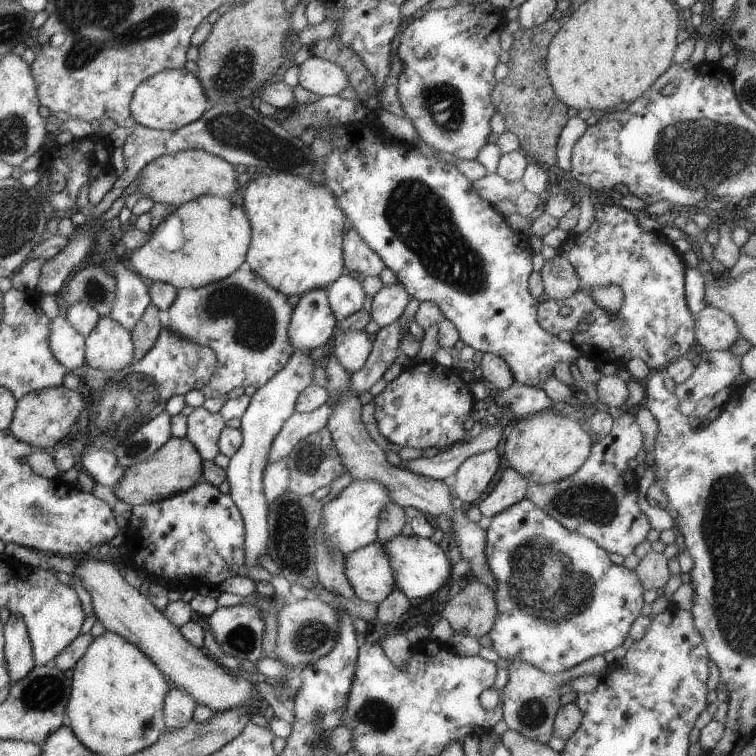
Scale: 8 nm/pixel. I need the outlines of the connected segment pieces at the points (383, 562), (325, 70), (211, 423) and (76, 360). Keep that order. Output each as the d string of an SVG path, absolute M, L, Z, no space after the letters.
M378 540L349 554L344 572L360 600L379 605L395 589L388 555Z
M313 56L299 64L299 84L302 88L325 97L338 95L351 84L351 80L337 64Z
M196 407L186 417L186 438L194 444L203 460L213 461L219 453L219 438L226 420L218 413Z
M62 317L51 322L50 348L70 372L79 373L85 365L85 338Z

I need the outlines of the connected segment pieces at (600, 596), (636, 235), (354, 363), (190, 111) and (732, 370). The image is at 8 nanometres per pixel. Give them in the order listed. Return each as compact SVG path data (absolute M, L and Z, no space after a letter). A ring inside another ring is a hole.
M528 497L491 518L487 529L486 562L497 580L497 617L489 635L500 657L524 661L545 673L557 675L596 655L622 645L631 624L641 615L645 588L635 571L614 564L609 552L596 542L562 526Z
M606 206L605 208L600 208L595 212L594 216L595 220L592 222L592 225L588 230L582 233L578 234L570 234L570 236L564 241L564 244L558 249L559 255L561 257L564 257L567 261L570 261L572 263L572 266L576 269L576 272L578 273L578 276L580 277L580 284L581 286L579 289L572 293L568 298L565 299L550 299L547 297L544 297L541 299L539 303L539 309L538 309L538 322L540 323L540 326L546 330L546 332L549 332L550 334L553 334L554 336L557 336L559 332L562 332L562 330L568 330L568 332L574 332L579 325L580 320L582 320L582 316L586 314L587 312L590 312L591 314L591 324L590 328L588 328L587 332L583 333L573 333L573 340L572 342L575 344L576 347L578 347L581 350L581 353L584 356L587 356L588 358L592 358L592 360L597 360L598 364L601 363L610 363L610 362L619 362L623 366L628 363L629 360L632 360L632 358L640 358L640 360L644 360L646 362L647 366L650 368L650 370L656 370L656 369L664 369L666 366L668 366L672 361L675 361L676 359L679 359L680 357L684 356L688 350L690 350L690 346L694 344L695 341L695 318L694 314L692 314L691 310L688 308L688 303L686 300L686 293L685 293L685 274L687 269L687 262L685 261L684 256L681 255L678 250L673 246L673 243L670 242L664 234L657 231L644 231L643 228L640 226L640 219L638 217L638 214L629 211L628 209L625 209L622 206ZM608 285L618 285L620 288L622 288L624 293L624 300L623 305L621 306L621 309L618 312L608 312L607 310L604 310L603 308L600 308L600 306L597 306L596 302L594 302L594 299L590 296L589 290L592 290L593 288L599 287L599 286L608 286ZM562 306L570 306L572 308L572 313L569 316L561 316L560 315L560 308Z
M336 330L333 354L350 374L366 364L371 350L372 342L365 331Z
M184 67L164 69L143 80L130 103L131 115L137 125L172 132L197 121L210 107L198 77Z
M730 349L704 350L701 355L704 358L695 366L690 378L676 385L673 393L681 401L698 403L705 396L714 396L723 388L732 387L736 377L743 372L741 358L732 354Z

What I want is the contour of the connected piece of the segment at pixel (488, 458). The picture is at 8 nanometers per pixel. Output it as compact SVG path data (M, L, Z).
M499 448L488 449L468 457L460 464L451 487L466 507L472 506L472 502L478 500L486 492L490 480L500 468L501 457Z

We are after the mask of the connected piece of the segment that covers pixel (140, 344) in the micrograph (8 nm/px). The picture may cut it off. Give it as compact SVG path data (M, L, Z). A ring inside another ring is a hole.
M148 305L142 318L131 330L131 339L134 345L133 362L144 358L144 355L154 346L160 331L163 329L158 312L160 309L156 305Z

